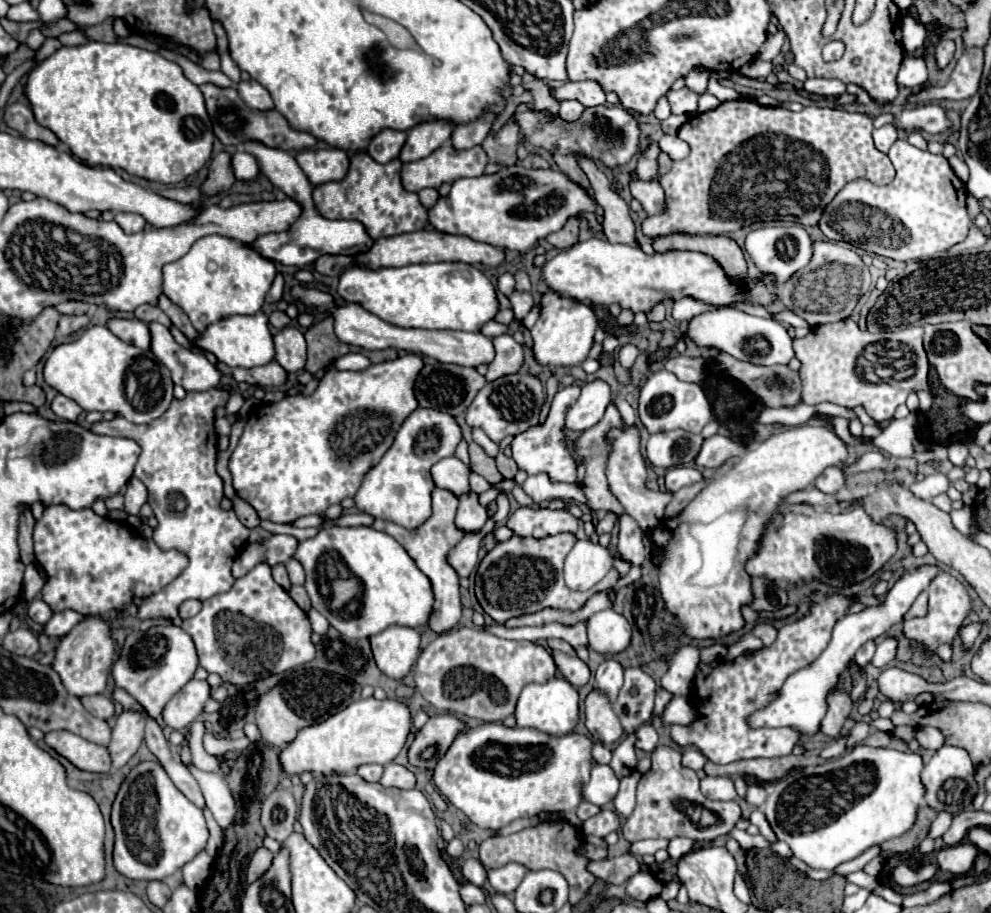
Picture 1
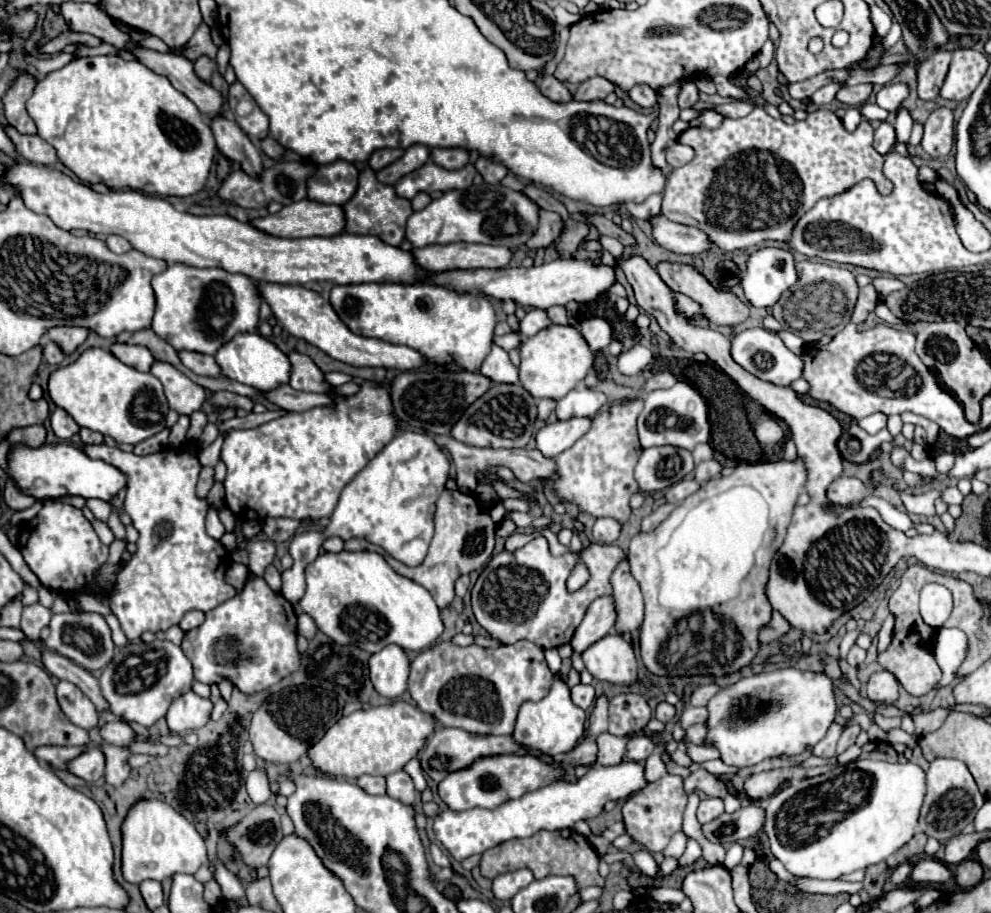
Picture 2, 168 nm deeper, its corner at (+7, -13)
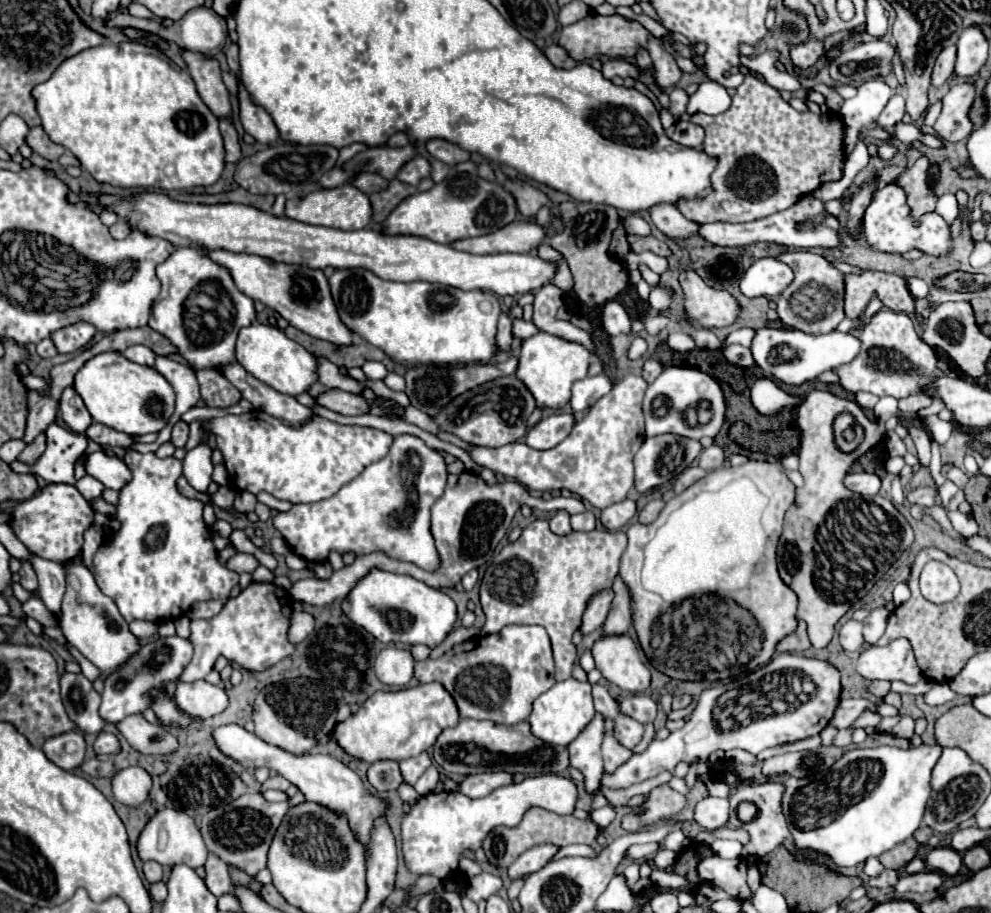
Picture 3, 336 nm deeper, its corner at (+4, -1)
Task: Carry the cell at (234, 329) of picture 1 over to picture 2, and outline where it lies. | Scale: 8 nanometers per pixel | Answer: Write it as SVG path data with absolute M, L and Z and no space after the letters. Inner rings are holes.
M257 333L235 335L235 339L227 341L223 347L219 347L219 351L215 353L215 361L219 363L219 369L223 371L225 377L251 385L259 391L269 391L269 389L275 389L277 385L289 381L291 365L287 361L287 355L283 351L279 351L271 341L267 341L265 337L261 337Z

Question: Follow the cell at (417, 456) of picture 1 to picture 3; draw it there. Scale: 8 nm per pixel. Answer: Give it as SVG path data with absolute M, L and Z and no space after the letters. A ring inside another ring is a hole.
M396 435L388 455L366 467L336 495L316 503L296 503L292 509L276 513L272 523L286 539L290 551L310 563L328 561L330 551L338 551L340 555L382 551L392 559L410 561L424 571L438 571L442 561L430 533L430 507L444 493L446 475L446 463L436 449L426 447L418 437Z

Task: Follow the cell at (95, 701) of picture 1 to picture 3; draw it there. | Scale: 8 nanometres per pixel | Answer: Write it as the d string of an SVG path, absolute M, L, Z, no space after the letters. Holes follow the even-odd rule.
M128 715L118 723L118 729L130 747L142 755L168 755L178 749L178 739L174 735L158 723L148 723L142 715Z

